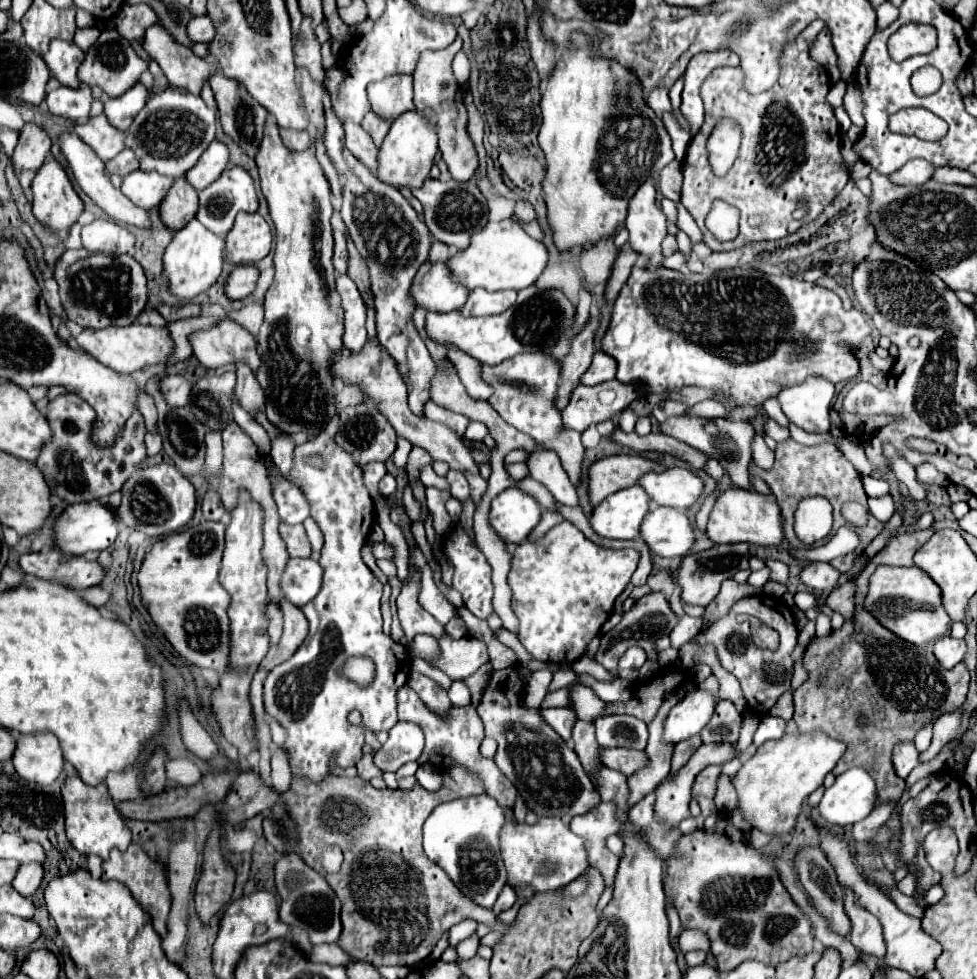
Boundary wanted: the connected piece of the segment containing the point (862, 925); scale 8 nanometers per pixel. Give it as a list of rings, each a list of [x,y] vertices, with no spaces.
[[[845,891],[845,911],[853,923],[849,941],[855,945],[855,949],[865,955],[883,957],[885,941],[883,941],[881,923],[877,921],[877,917],[873,917],[869,911],[859,907],[853,893],[849,893],[849,891]]]

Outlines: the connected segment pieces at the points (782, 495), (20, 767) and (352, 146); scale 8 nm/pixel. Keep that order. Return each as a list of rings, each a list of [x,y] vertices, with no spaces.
[[[793,439],[779,443],[775,449],[775,467],[773,471],[767,471],[765,481],[769,483],[773,495],[777,497],[783,517],[787,517],[787,539],[795,547],[803,547],[803,541],[799,541],[793,531],[793,521],[795,521],[795,509],[799,501],[803,501],[805,497],[821,495],[829,499],[829,503],[833,505],[833,517],[835,517],[833,531],[839,529],[839,523],[845,523],[845,519],[841,517],[841,505],[845,501],[857,501],[861,505],[867,505],[867,495],[861,483],[861,475],[843,457],[843,453],[829,443],[823,443],[817,447],[805,447],[801,443],[795,443]]]
[[[51,731],[27,733],[17,739],[13,765],[19,777],[39,785],[51,785],[63,771],[63,753]]]
[[[345,121],[345,139],[347,139],[347,149],[361,161],[365,163],[373,173],[377,169],[377,147],[373,145],[373,139],[361,125],[353,125],[353,121]]]

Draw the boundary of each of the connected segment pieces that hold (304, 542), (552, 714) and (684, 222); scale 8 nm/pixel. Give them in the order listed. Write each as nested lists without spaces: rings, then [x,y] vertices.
[[[279,525],[279,533],[283,541],[287,543],[287,551],[291,557],[309,557],[311,555],[311,545],[305,535],[303,525]]]
[[[557,707],[557,709],[543,709],[541,711],[545,721],[565,739],[571,739],[571,729],[573,729],[573,721],[577,721],[577,715],[571,707]]]
[[[677,203],[677,209],[679,209],[679,219],[677,219],[677,227],[679,229],[683,229],[687,235],[689,235],[689,239],[691,239],[691,245],[695,245],[695,243],[701,243],[701,229],[697,227],[697,223],[693,221],[693,217],[683,209],[683,205],[681,203]]]

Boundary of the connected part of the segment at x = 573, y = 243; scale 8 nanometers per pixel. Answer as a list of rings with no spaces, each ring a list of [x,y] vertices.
[[[573,33],[573,43],[575,47],[561,55],[563,65],[555,67],[541,97],[543,125],[539,131],[539,145],[547,161],[543,195],[547,203],[547,221],[553,233],[553,245],[559,251],[595,245],[601,239],[613,237],[619,223],[625,221],[627,203],[639,185],[647,177],[657,175],[657,171],[675,159],[671,137],[665,131],[663,121],[645,105],[645,91],[635,75],[615,61],[595,55],[591,51],[593,43],[587,35]]]

